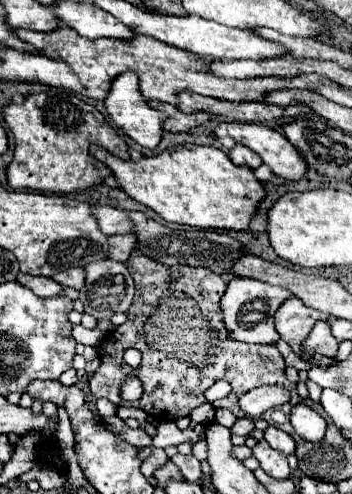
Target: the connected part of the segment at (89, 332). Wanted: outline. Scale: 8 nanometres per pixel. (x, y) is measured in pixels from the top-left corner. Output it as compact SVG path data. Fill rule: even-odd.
M73 326L73 338L85 346L95 346L95 342L101 340L101 332L98 327L86 329L83 326Z

